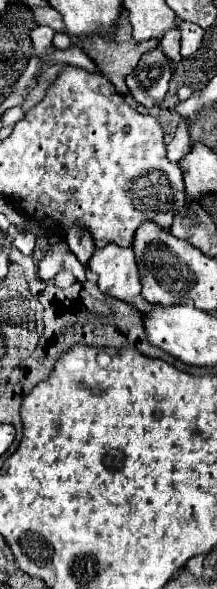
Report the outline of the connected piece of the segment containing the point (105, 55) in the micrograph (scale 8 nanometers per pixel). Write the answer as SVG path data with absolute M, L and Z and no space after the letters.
M124 16L124 24L120 24L120 32L116 32L116 40L112 40L112 44L104 44L104 40L84 40L82 44L84 52L98 66L98 72L108 76L108 80L116 86L116 92L122 96L128 92L124 78L136 68L140 56L156 46L158 40L148 40L144 44L136 44L132 40L128 16Z

